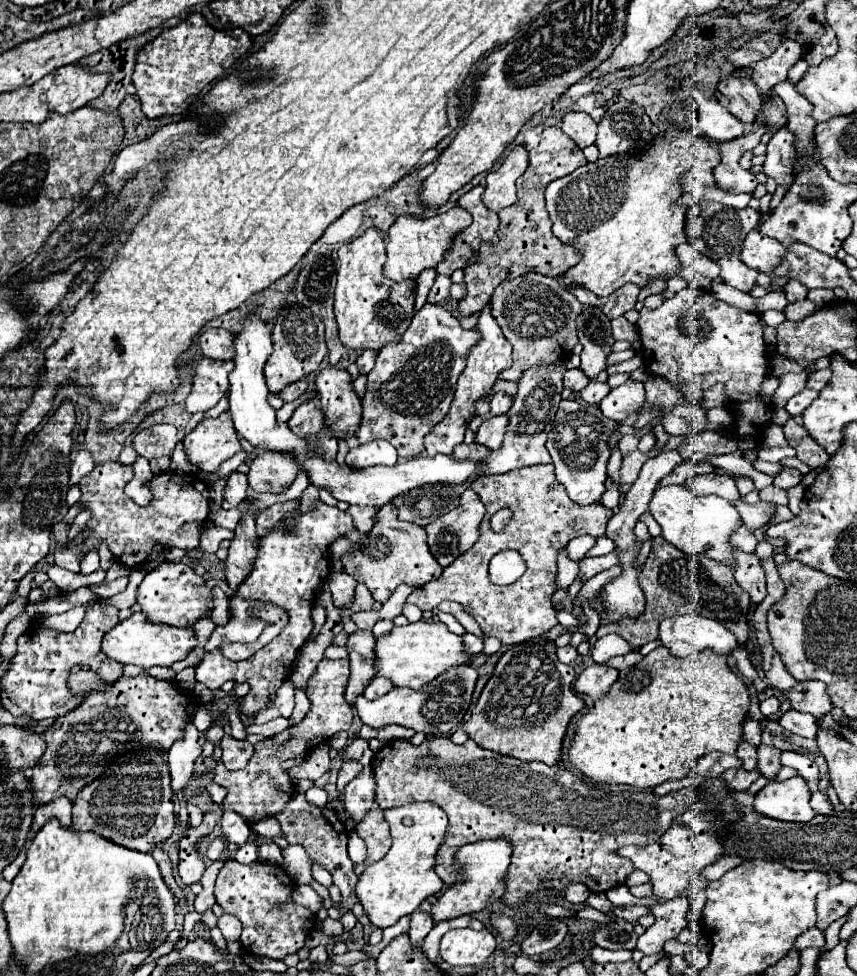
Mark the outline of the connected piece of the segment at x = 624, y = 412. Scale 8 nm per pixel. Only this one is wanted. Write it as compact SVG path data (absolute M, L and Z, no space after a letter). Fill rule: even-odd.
M630 377L626 383L614 387L600 401L598 407L604 413L604 417L622 423L628 415L634 415L642 403L644 403L644 385L642 381L634 381Z

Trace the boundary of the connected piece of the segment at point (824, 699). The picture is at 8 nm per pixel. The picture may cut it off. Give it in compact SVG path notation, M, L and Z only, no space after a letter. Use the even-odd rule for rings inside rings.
M800 681L786 691L786 699L790 699L792 709L814 715L817 722L833 709L826 687L820 681Z

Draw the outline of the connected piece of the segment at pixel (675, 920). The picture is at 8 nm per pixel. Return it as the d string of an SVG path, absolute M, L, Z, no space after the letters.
M676 897L662 905L650 907L656 921L654 921L654 925L650 925L646 929L644 935L638 937L636 949L642 951L644 955L656 955L662 951L662 945L668 939L678 937L682 933L682 929L686 927L686 913L688 913L686 903L688 903L686 897Z

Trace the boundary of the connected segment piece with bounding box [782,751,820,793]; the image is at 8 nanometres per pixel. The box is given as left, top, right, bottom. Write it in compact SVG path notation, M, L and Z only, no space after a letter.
M782 751L782 765L788 765L792 769L798 771L798 775L802 775L810 787L810 791L818 791L818 765L814 761L810 761L808 757L794 753L794 751Z

